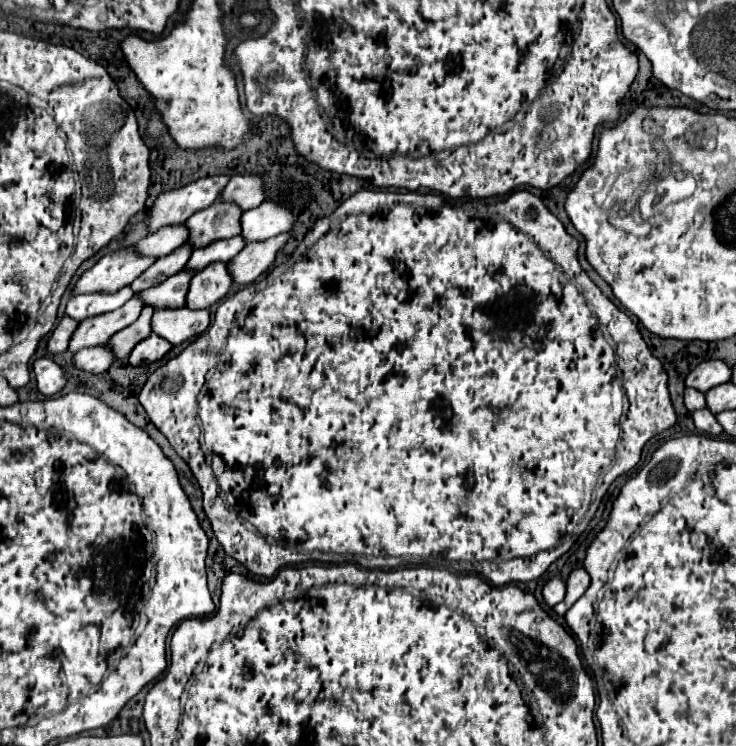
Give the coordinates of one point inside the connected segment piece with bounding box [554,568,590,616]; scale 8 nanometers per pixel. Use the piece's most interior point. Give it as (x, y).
(578, 581)

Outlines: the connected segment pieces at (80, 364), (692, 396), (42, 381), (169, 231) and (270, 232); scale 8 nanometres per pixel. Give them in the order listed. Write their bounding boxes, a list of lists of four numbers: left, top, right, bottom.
[[72,346,114,374],[684,388,706,412],[32,358,66,396],[134,224,188,258],[240,202,294,242]]

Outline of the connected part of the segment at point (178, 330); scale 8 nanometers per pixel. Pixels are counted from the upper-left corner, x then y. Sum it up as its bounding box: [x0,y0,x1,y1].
[152,310,210,346]

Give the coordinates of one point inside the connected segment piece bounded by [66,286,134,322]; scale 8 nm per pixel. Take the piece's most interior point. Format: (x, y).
(79, 308)

